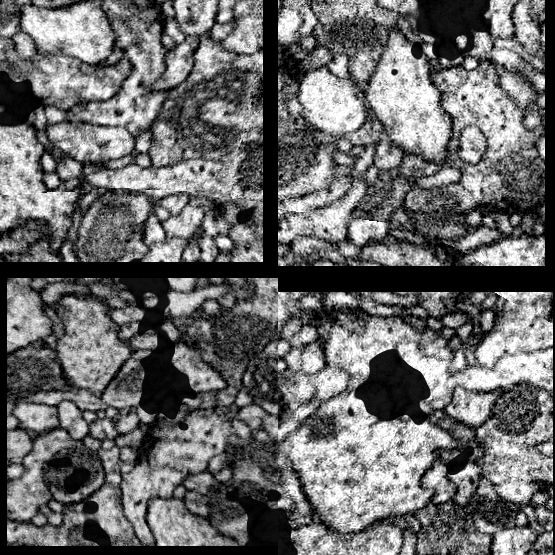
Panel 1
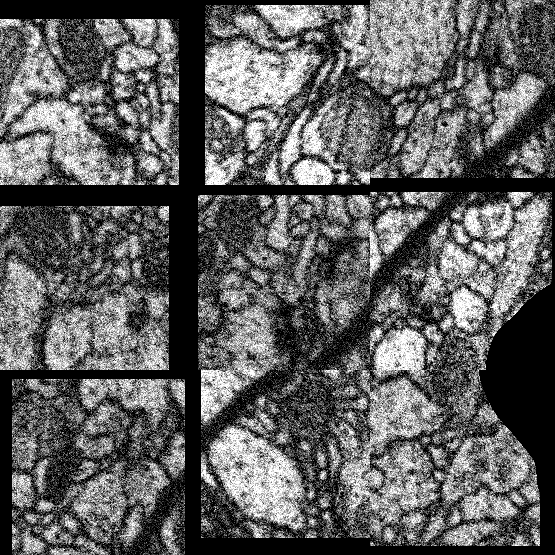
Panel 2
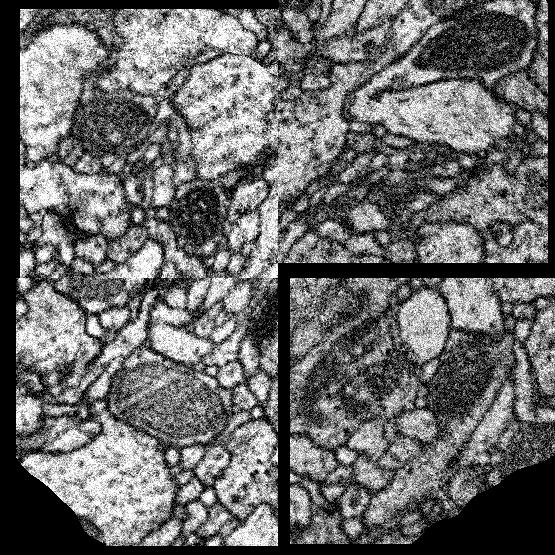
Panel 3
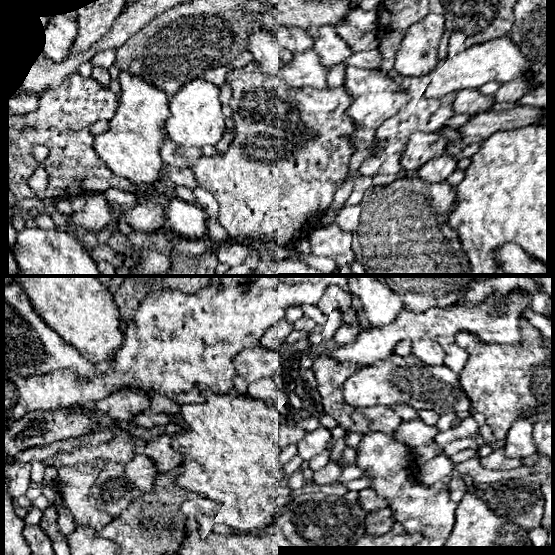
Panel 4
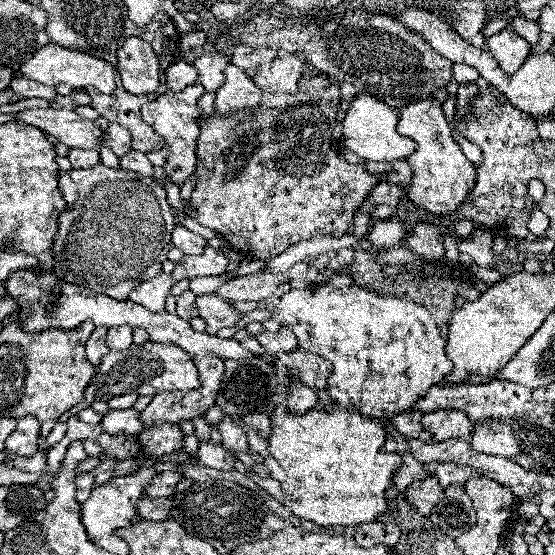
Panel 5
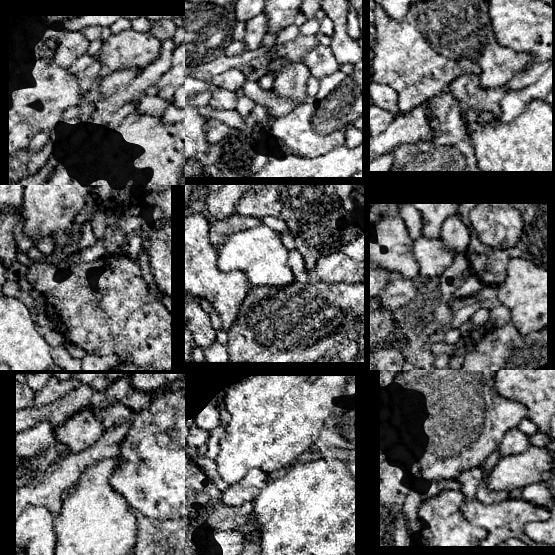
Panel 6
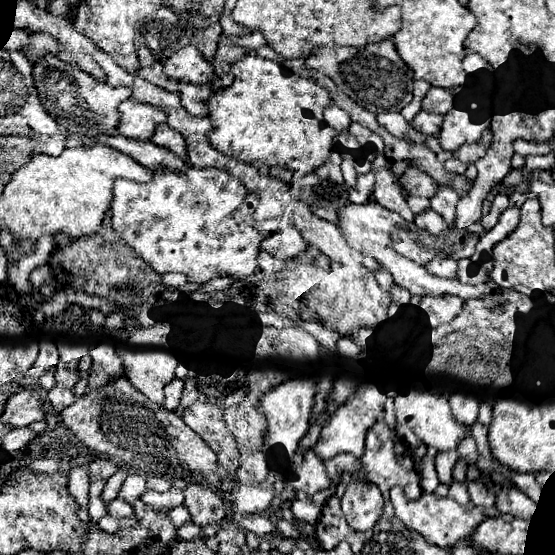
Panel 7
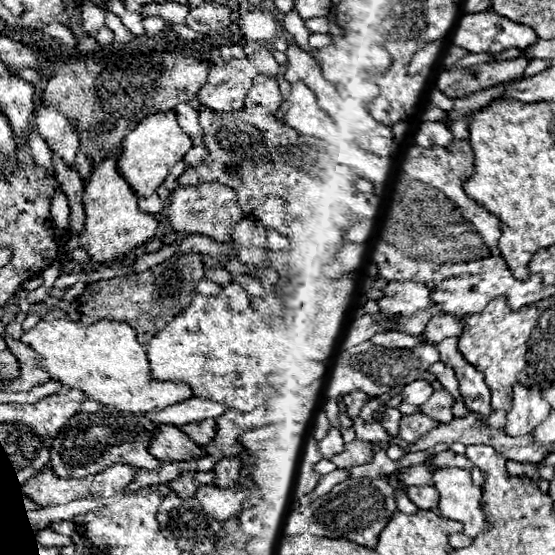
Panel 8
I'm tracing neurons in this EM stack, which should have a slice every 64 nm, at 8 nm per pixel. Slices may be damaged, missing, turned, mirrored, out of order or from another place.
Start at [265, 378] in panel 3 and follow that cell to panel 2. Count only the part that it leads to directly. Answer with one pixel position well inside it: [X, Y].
[362, 228]

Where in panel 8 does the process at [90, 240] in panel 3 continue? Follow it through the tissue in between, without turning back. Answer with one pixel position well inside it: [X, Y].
[438, 407]

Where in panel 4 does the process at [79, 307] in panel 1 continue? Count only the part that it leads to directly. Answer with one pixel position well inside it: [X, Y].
[500, 380]

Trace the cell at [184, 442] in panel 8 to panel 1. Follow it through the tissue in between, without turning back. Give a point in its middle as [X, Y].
[474, 408]

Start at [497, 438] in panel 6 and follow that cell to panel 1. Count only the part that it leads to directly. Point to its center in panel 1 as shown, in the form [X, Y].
[111, 244]

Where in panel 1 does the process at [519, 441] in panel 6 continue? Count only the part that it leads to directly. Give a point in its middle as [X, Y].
[68, 169]

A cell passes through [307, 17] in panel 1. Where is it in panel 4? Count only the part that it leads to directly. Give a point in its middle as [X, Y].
[264, 45]

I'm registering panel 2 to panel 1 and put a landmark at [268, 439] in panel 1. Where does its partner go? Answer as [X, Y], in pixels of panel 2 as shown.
[111, 265]

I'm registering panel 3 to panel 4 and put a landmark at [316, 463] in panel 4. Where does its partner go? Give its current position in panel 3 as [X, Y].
[149, 167]

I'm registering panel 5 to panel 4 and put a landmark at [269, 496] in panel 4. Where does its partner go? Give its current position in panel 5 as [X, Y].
[297, 485]

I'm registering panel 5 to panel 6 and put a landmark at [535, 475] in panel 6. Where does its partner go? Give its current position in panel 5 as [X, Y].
[77, 122]

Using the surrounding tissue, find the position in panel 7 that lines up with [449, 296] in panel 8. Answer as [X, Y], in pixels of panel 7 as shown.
[483, 299]

